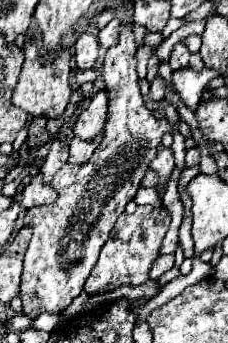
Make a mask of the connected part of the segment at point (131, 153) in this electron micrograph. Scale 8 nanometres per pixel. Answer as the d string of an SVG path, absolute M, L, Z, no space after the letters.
M122 23L120 43L110 47L104 57L102 77L110 97L110 117L106 121L106 133L100 147L94 151L88 163L64 165L52 179L52 187L58 191L54 205L44 209L30 209L26 213L26 225L32 227L32 239L24 255L24 271L20 283L20 297L24 313L36 317L42 311L62 313L72 299L84 291L84 283L90 277L98 261L98 253L120 213L128 201L134 199L142 173L146 173L156 147L172 125L166 119L156 119L144 105L136 75L136 41L132 23Z

